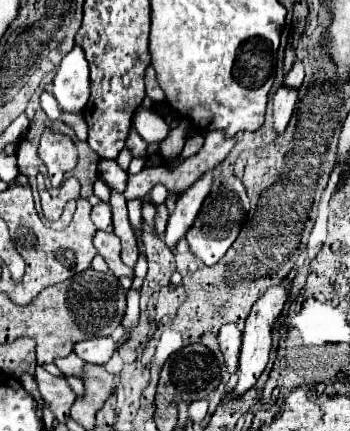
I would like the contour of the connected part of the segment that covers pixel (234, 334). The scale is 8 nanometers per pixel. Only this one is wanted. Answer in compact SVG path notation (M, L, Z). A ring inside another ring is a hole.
M232 322L232 324L224 324L224 326L220 328L218 342L220 342L222 354L224 354L224 358L226 358L226 368L228 368L230 374L238 370L240 340L242 340L242 328L240 328L240 324Z

